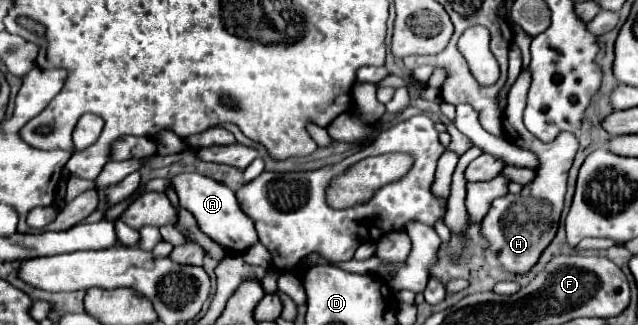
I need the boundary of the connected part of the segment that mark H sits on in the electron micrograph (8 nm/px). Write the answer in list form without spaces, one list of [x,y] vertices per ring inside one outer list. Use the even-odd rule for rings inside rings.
[[[522,68],[520,76],[508,90],[508,104],[506,104],[506,110],[502,116],[502,136],[508,142],[536,154],[536,158],[538,158],[538,166],[534,170],[536,176],[522,188],[520,194],[506,194],[502,198],[492,200],[488,214],[480,222],[482,238],[488,244],[486,250],[492,252],[496,256],[498,264],[504,270],[512,272],[514,276],[522,276],[522,274],[530,272],[530,268],[538,262],[542,252],[554,240],[556,230],[558,230],[560,212],[564,206],[568,170],[570,170],[574,154],[578,150],[578,138],[572,132],[560,132],[550,144],[544,144],[526,130],[526,126],[522,124],[522,112],[524,112],[524,100],[526,100],[530,82],[532,82],[530,70]]]

